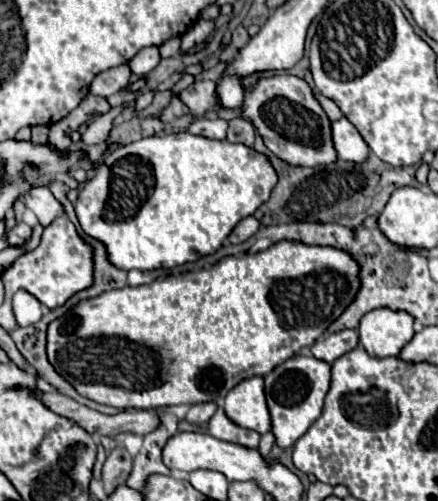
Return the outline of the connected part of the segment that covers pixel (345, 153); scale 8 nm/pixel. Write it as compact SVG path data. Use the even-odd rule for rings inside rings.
M346 118L332 122L332 136L334 136L334 146L340 160L348 160L348 162L368 160L370 148L360 136L360 132L352 126L352 122L348 122Z

